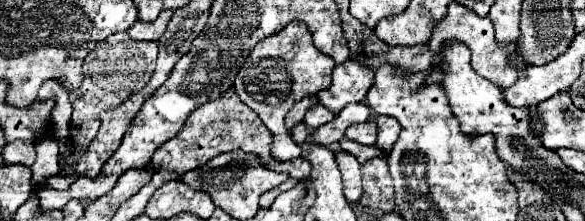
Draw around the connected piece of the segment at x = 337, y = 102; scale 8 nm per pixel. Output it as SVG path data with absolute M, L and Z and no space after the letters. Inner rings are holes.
M347 60L345 64L335 66L333 84L327 90L321 90L317 94L317 100L325 108L329 108L329 112L339 114L341 108L345 108L345 104L365 100L365 94L369 92L373 78L373 70Z

